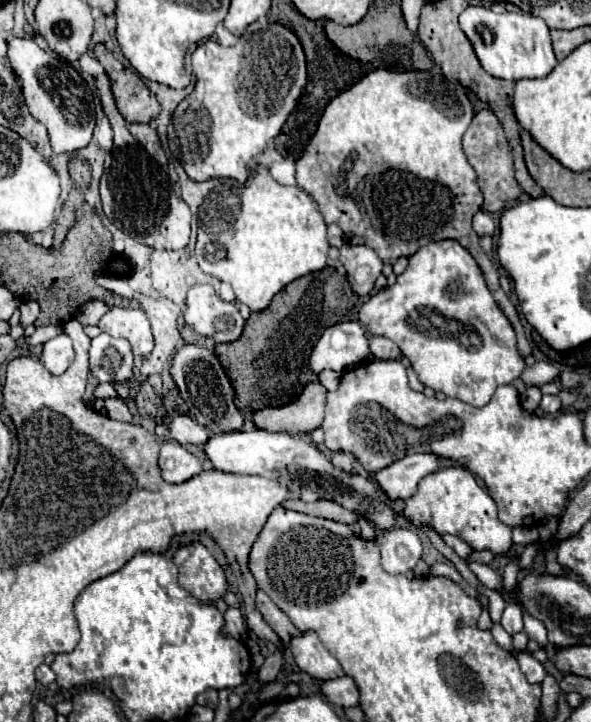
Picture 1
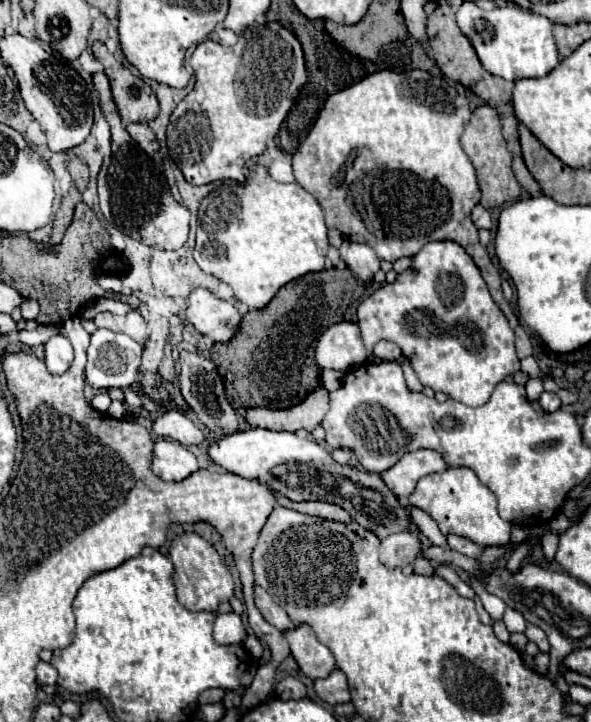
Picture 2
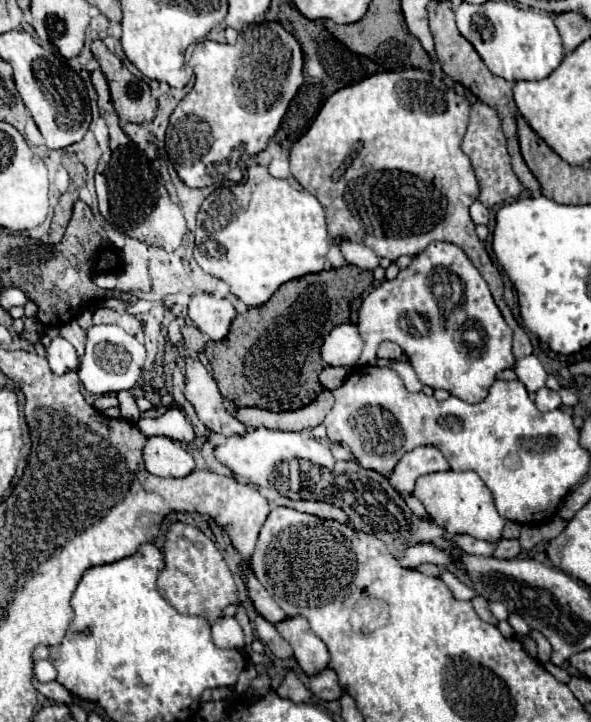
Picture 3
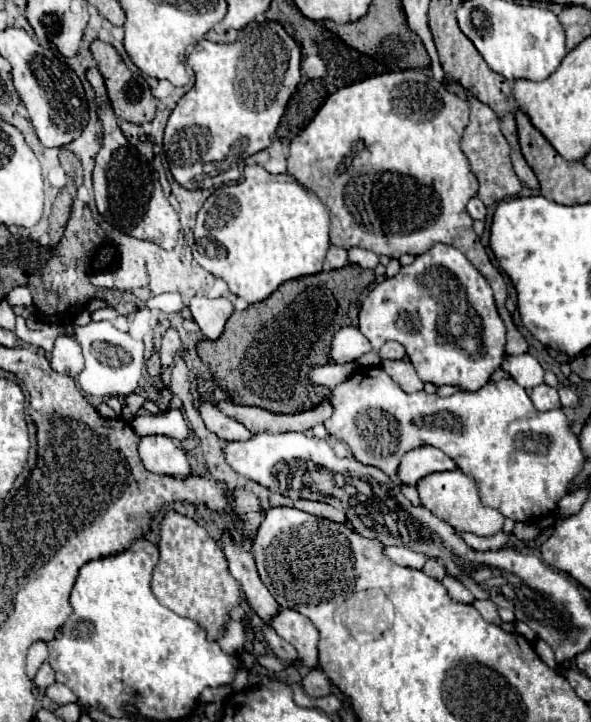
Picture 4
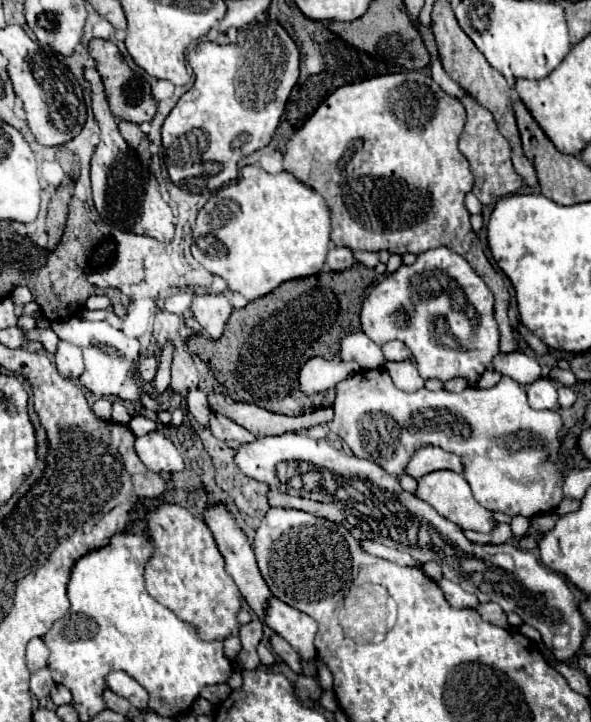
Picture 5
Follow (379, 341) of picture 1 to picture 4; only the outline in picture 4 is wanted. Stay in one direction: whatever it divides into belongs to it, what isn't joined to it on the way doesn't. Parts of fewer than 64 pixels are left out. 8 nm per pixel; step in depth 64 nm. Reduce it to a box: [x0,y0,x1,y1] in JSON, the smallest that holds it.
[380,342,406,360]

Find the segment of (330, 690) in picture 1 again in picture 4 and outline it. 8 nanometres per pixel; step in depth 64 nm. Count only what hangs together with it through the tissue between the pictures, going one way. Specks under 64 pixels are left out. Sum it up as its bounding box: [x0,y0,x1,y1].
[302,668,330,696]

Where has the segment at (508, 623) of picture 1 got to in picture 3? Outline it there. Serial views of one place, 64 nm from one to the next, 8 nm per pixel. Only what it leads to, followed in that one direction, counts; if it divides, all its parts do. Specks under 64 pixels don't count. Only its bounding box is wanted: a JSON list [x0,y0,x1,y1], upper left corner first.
[508,614,530,636]

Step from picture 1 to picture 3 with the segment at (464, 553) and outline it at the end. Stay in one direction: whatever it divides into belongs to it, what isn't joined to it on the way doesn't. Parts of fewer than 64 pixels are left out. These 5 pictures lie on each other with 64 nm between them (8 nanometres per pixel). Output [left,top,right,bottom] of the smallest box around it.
[452,534,496,556]

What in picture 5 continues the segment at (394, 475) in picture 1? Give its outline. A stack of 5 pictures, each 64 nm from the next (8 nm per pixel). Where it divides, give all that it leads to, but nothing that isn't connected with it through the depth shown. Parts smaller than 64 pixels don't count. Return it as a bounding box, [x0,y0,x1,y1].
[406,446,464,478]

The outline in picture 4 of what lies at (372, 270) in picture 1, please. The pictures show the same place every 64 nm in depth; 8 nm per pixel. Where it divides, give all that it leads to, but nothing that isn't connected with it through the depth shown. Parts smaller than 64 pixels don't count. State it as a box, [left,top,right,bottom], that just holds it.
[348,248,378,268]

